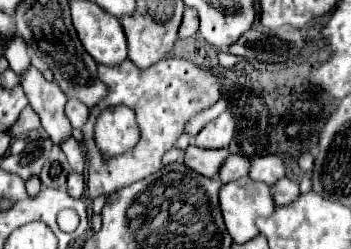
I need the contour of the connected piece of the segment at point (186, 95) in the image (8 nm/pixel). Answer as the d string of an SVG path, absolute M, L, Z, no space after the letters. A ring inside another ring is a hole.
M164 58L156 62L154 66L142 70L136 68L130 60L118 64L118 66L98 66L98 78L108 86L110 94L90 110L90 118L86 126L82 128L86 150L88 150L88 194L92 198L100 194L112 194L120 190L122 186L130 186L132 182L138 182L162 166L162 156L168 152L178 136L184 130L184 124L198 114L200 110L216 104L220 100L220 78L212 76L204 68L198 68L186 60L178 58ZM110 106L128 106L136 112L136 122L140 128L140 140L138 144L118 156L106 158L94 140L94 124L96 116L100 116L102 110Z

